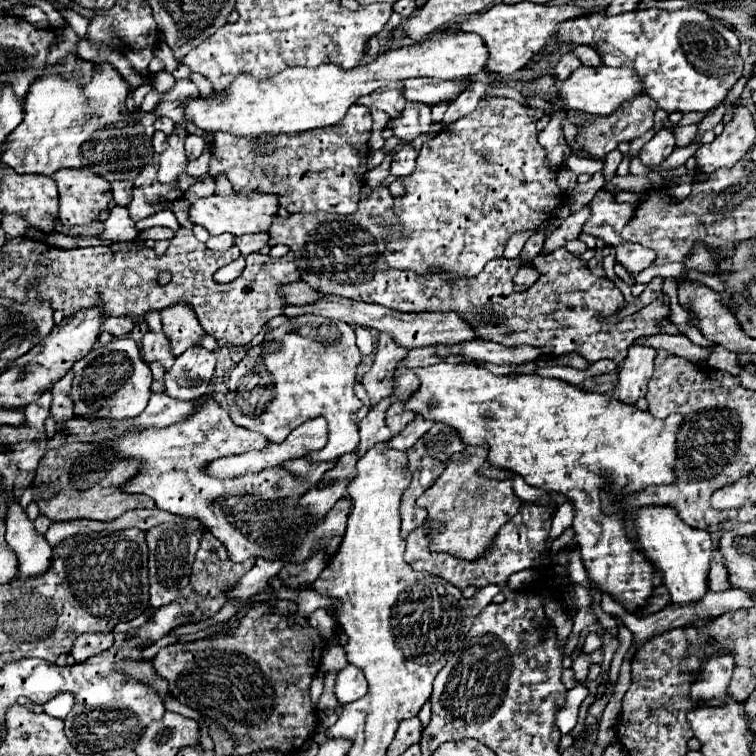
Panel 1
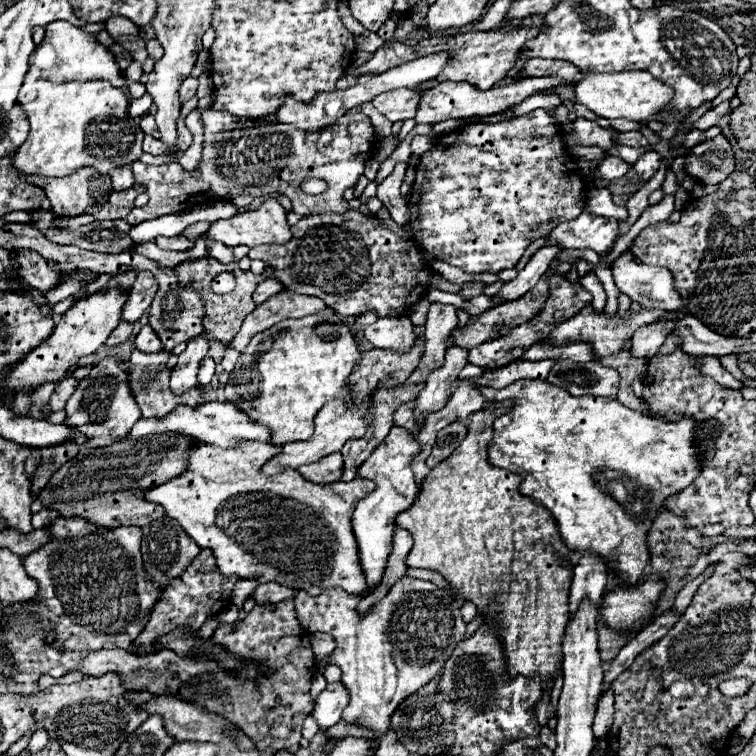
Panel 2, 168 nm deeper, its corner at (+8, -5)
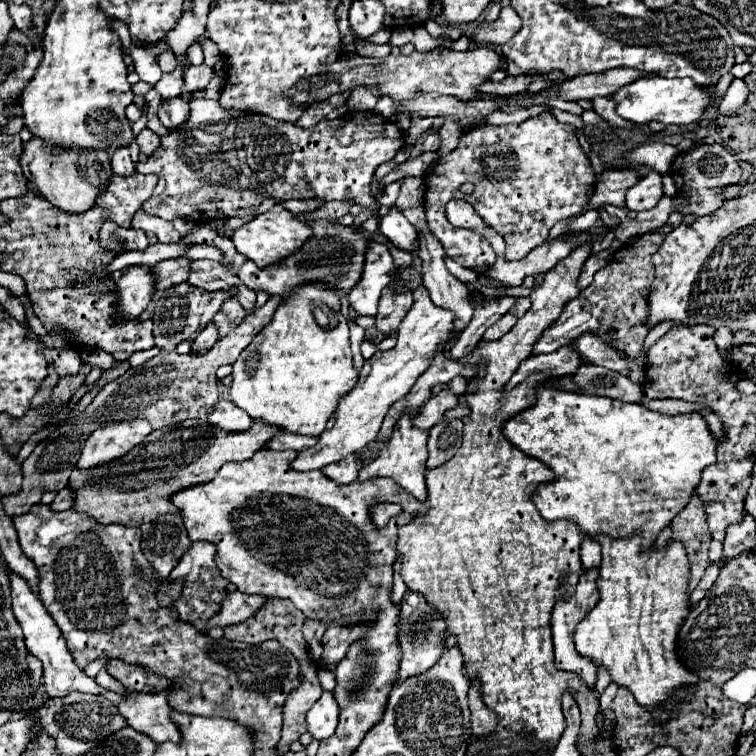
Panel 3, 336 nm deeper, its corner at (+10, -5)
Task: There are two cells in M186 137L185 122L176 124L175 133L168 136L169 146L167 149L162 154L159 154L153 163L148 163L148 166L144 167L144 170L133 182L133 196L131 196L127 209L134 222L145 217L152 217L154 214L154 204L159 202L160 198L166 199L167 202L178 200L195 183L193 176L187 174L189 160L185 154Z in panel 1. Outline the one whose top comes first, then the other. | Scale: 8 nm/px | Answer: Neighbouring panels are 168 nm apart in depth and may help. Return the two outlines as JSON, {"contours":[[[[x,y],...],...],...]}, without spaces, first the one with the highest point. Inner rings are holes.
{"contours":[[[[185,122],[176,124],[175,133],[168,136],[169,146],[157,156],[157,179],[162,185],[177,186],[177,179],[187,172],[189,160],[185,154],[187,131]]],[[[158,158],[153,163],[148,163],[133,182],[133,196],[127,209],[134,222],[152,217],[154,204],[159,202],[160,198],[166,199],[167,202],[178,200],[195,183],[193,176],[184,172],[178,177],[177,186],[162,185],[157,179],[157,163]]]]}

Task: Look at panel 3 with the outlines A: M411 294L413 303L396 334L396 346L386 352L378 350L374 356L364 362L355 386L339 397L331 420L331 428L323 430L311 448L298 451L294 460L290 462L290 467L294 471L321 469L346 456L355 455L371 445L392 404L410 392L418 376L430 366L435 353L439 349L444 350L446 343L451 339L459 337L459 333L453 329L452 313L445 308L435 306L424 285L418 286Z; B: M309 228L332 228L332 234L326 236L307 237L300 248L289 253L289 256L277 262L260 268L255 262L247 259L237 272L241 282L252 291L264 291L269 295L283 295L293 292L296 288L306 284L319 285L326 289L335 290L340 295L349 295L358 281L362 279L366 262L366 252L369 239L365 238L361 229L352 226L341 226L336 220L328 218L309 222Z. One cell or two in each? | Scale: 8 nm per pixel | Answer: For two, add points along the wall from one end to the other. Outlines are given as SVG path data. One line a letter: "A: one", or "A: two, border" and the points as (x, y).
A: one
B: one

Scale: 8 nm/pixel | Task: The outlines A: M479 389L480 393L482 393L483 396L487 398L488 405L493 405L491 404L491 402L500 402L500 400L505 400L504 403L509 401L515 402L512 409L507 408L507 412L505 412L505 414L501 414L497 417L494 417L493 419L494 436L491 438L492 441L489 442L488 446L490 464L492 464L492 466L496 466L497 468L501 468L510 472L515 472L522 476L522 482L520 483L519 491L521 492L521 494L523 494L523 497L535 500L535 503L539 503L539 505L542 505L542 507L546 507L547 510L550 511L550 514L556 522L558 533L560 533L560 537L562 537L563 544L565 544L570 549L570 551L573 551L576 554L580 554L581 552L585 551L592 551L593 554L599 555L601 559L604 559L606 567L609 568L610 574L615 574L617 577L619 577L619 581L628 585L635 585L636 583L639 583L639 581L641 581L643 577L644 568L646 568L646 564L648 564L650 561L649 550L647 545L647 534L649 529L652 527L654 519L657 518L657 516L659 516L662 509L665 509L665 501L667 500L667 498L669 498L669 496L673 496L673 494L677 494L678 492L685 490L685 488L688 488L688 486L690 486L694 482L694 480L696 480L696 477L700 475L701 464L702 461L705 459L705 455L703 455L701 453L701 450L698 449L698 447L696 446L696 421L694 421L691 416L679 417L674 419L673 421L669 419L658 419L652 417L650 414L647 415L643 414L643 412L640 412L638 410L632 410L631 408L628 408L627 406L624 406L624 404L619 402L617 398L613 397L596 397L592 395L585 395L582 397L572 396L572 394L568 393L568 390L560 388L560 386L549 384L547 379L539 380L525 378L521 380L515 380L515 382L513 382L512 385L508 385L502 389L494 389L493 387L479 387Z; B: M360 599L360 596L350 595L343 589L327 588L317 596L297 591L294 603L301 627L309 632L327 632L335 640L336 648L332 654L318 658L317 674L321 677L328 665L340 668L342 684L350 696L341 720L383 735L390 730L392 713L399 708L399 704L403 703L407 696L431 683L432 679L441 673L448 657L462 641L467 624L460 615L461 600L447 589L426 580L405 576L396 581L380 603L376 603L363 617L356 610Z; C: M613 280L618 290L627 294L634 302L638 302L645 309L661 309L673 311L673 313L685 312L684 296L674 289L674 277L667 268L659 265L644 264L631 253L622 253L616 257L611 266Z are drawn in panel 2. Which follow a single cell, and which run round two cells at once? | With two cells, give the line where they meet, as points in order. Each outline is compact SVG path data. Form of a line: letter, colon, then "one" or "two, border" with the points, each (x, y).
A: one
B: one
C: one

